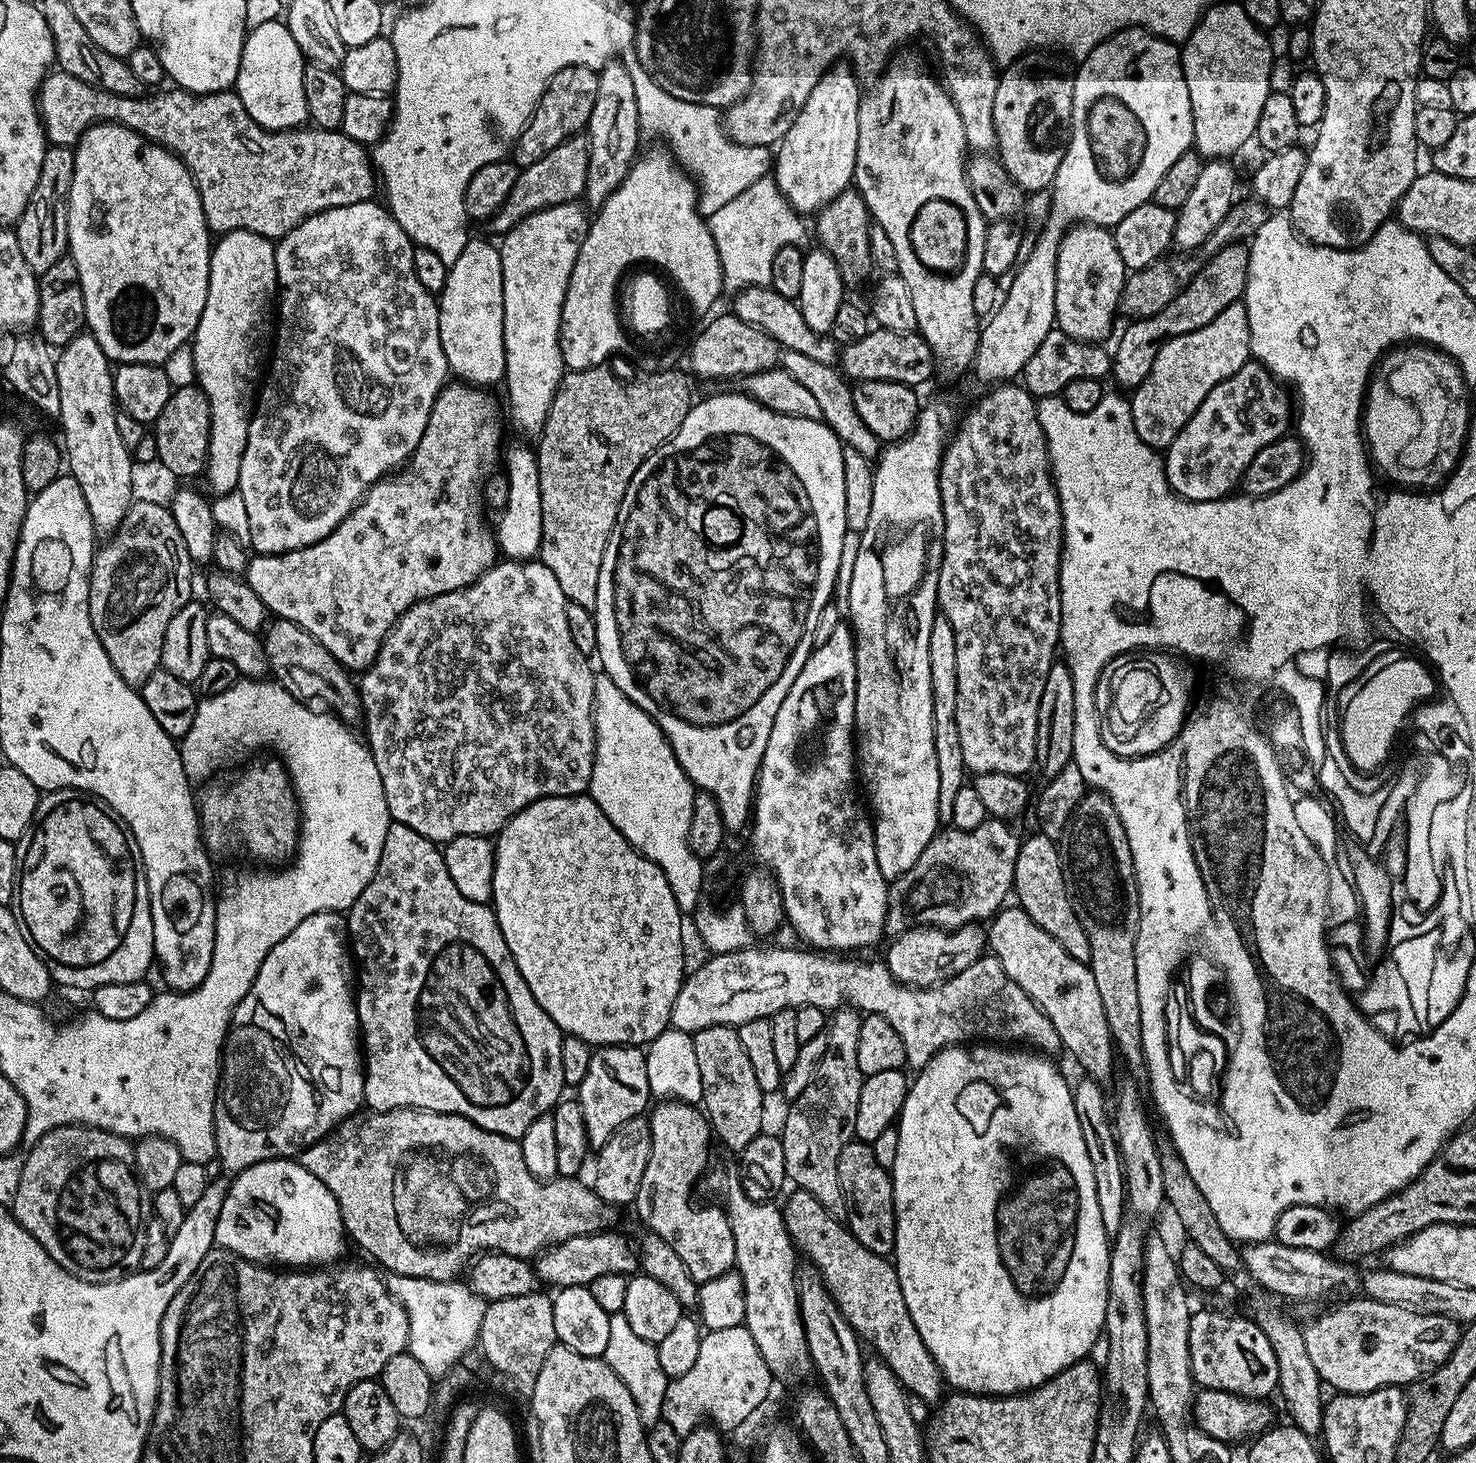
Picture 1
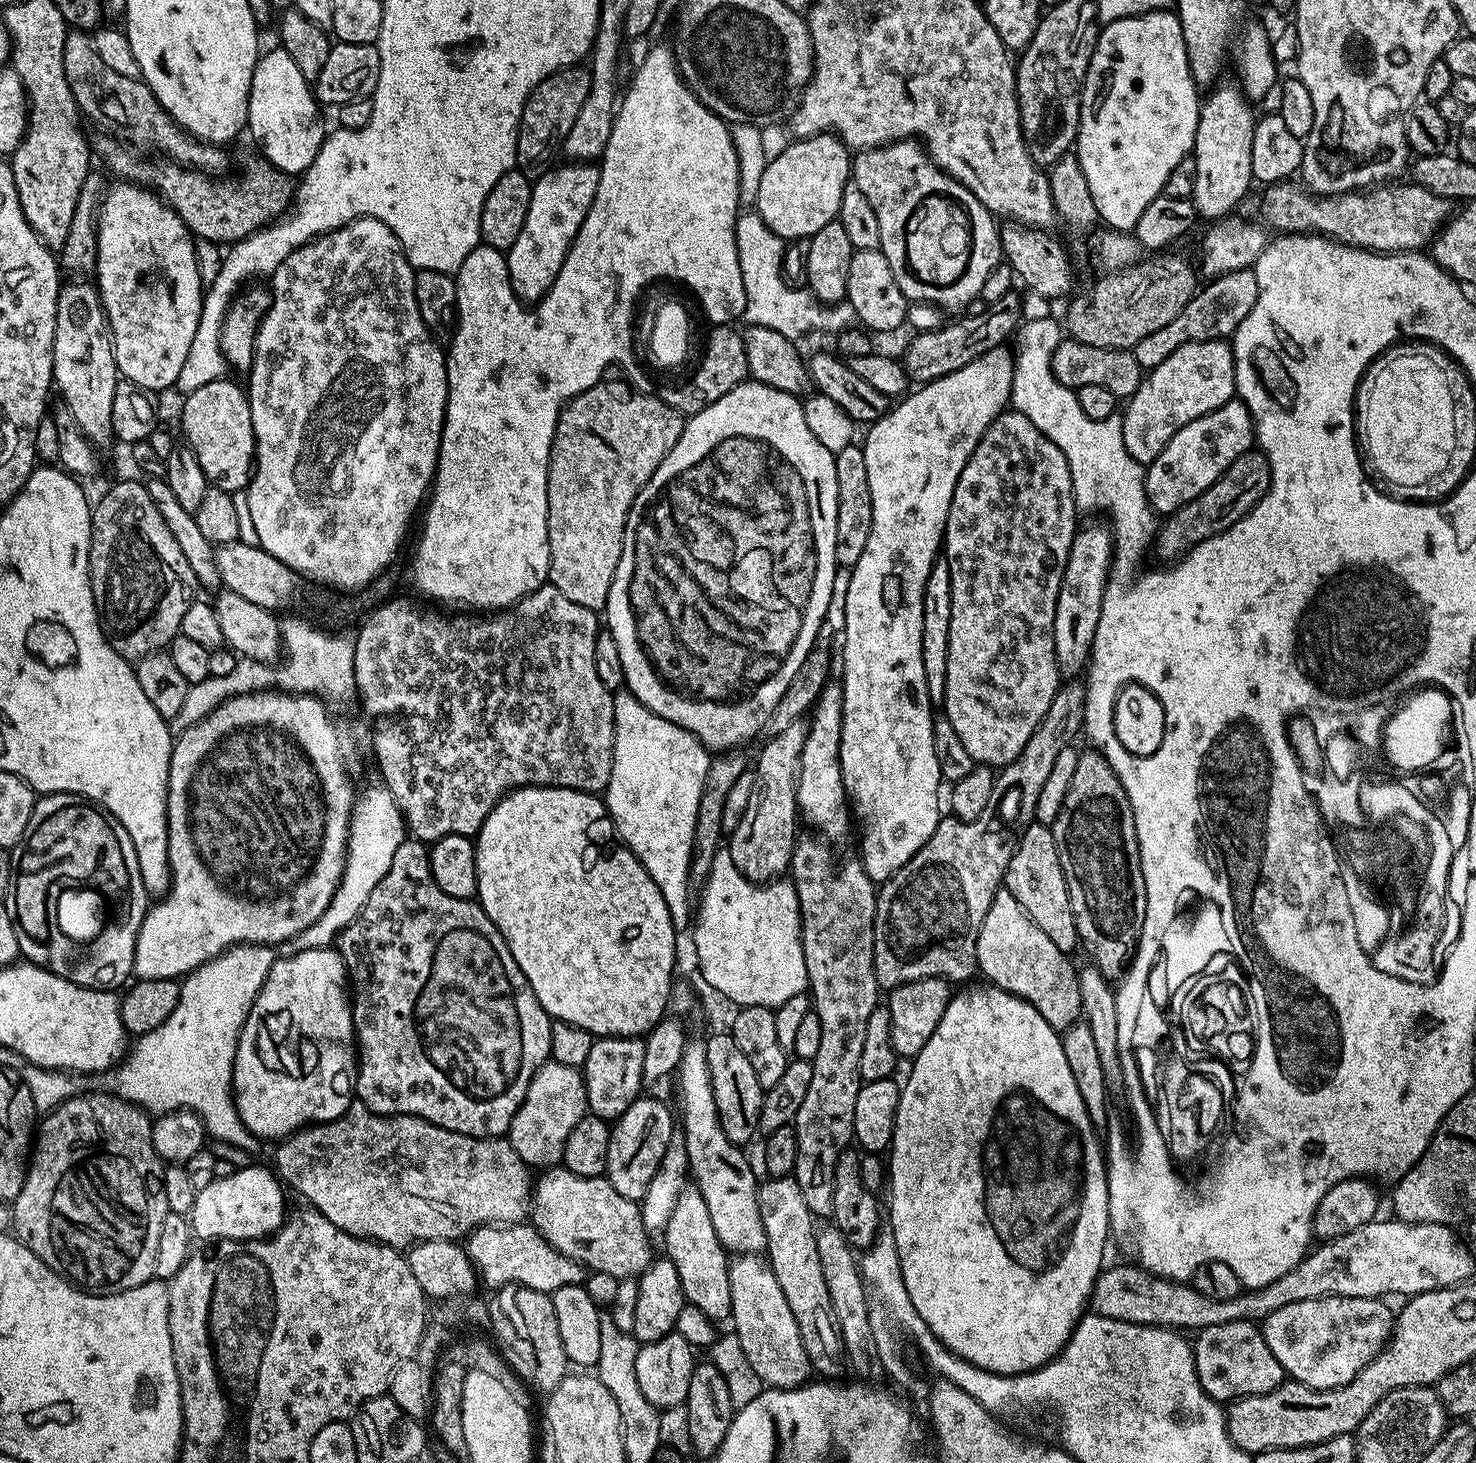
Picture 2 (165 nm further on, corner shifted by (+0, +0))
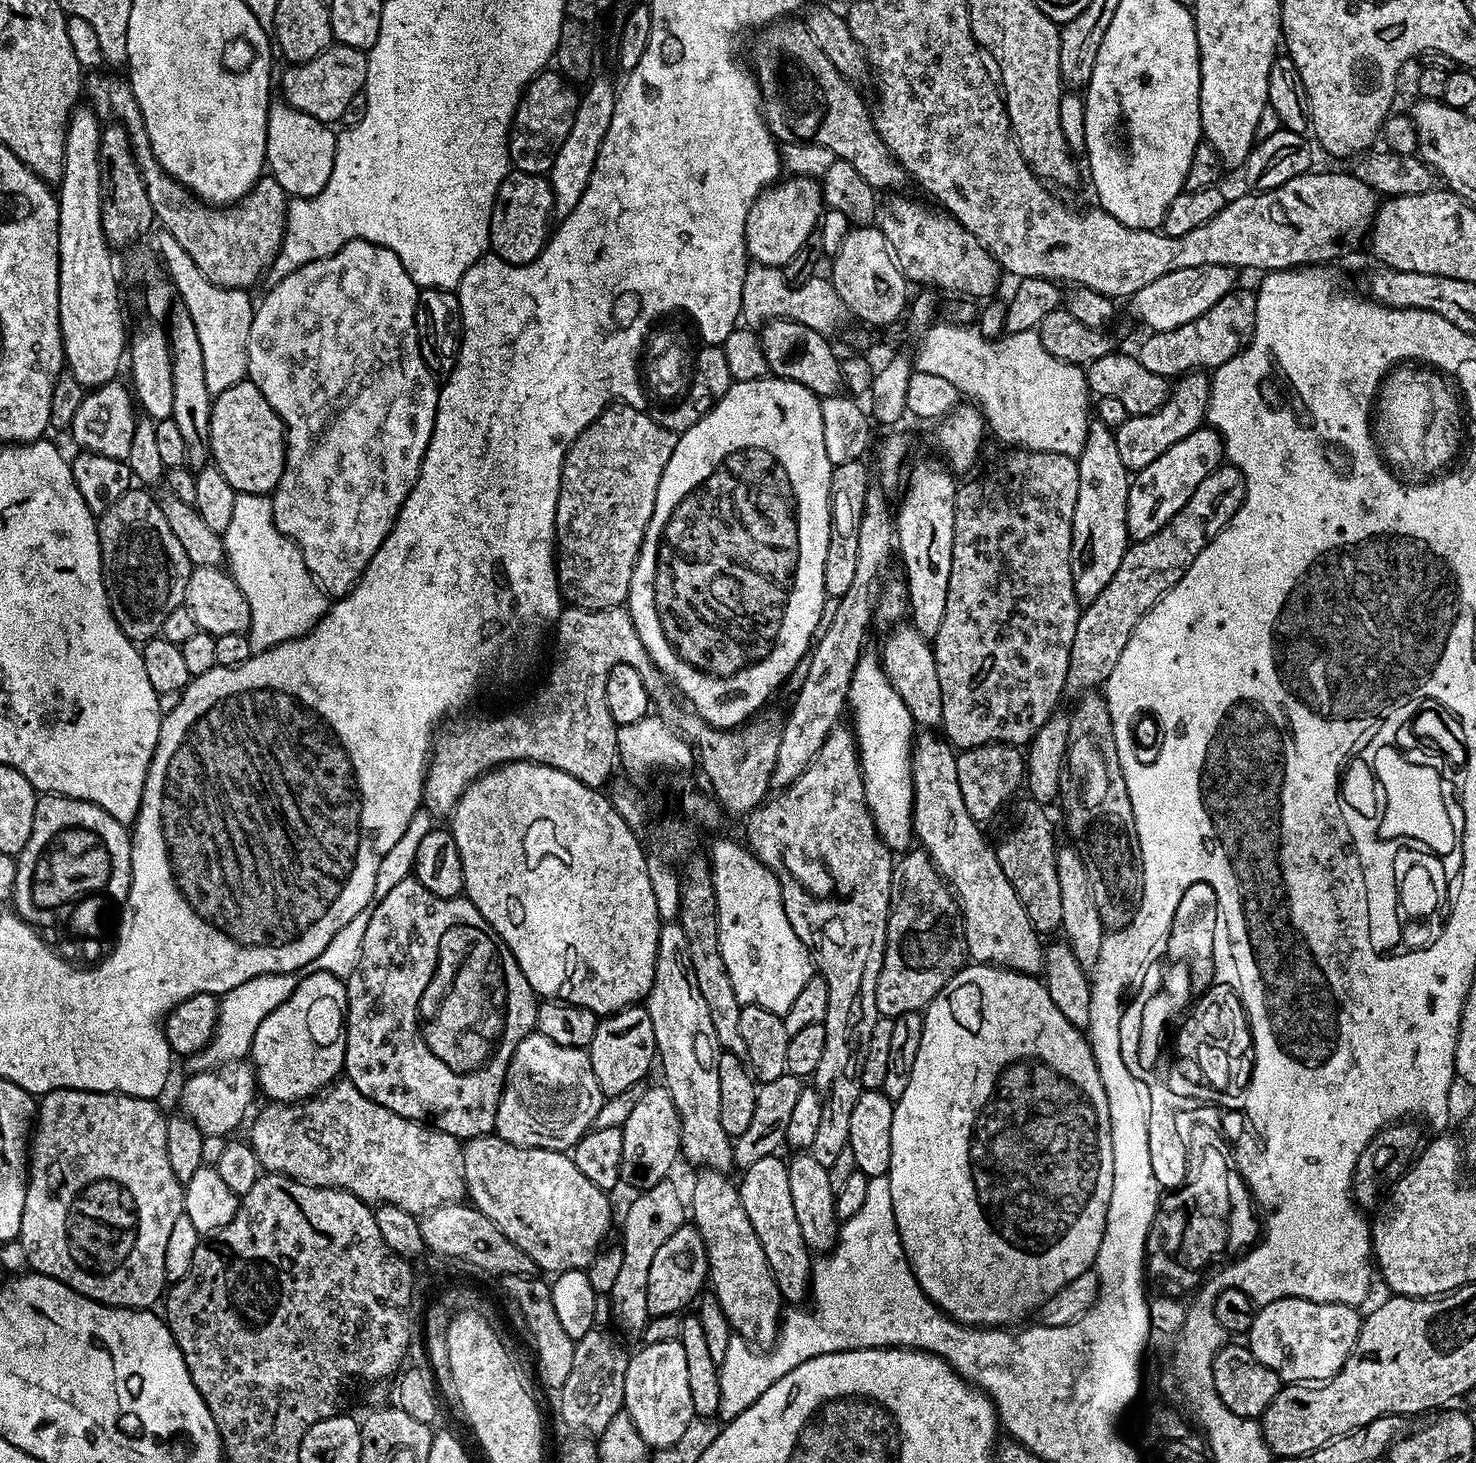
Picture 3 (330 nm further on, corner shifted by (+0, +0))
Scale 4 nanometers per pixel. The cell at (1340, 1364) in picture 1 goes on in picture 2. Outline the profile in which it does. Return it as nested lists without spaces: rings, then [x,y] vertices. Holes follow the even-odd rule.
[[[1323,1296],[1306,1302],[1290,1302],[1282,1310],[1274,1310],[1262,1322],[1262,1331],[1266,1346],[1274,1358],[1284,1367],[1285,1373],[1295,1383],[1311,1388],[1341,1388],[1351,1383],[1377,1354],[1384,1349],[1392,1336],[1394,1312],[1387,1308],[1380,1298],[1350,1298],[1349,1296]]]

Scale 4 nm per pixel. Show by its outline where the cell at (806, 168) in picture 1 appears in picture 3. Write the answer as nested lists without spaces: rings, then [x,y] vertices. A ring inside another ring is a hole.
[[[789,175],[769,183],[749,204],[744,231],[747,255],[755,263],[765,264],[767,268],[783,269],[790,262],[790,258],[794,258],[794,254],[802,250],[806,238],[810,238],[817,231],[823,208],[824,199],[815,179]]]

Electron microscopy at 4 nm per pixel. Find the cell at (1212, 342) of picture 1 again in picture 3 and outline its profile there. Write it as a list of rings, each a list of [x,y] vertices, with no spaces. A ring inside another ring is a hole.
[[[1203,371],[1186,372],[1171,385],[1168,398],[1160,408],[1147,416],[1129,415],[1128,420],[1115,429],[1122,466],[1126,466],[1129,473],[1135,474],[1140,469],[1150,466],[1154,458],[1170,450],[1174,442],[1182,442],[1186,434],[1194,434],[1194,430],[1198,430],[1205,423],[1208,415],[1208,397],[1211,395],[1212,385]]]

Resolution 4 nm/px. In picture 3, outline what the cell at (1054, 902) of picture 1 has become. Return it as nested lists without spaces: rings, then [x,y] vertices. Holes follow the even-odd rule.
[[[1024,798],[1020,804],[1020,821],[1012,833],[1001,844],[995,845],[996,857],[1002,866],[1002,874],[1010,878],[1010,886],[1024,903],[1030,922],[1037,933],[1056,932],[1062,922],[1062,897],[1058,887],[1056,849],[1058,841],[1052,837],[1052,820],[1047,816],[1045,805],[1037,804],[1031,798]]]

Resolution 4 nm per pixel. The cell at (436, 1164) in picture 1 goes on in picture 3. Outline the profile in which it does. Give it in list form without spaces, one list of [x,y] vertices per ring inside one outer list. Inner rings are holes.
[[[346,1078],[329,1084],[319,1098],[265,1105],[252,1124],[250,1137],[251,1148],[265,1173],[288,1176],[306,1186],[341,1188],[369,1205],[393,1204],[413,1214],[465,1199],[461,1141],[421,1121],[407,1120],[386,1110],[386,1106],[362,1094]]]

